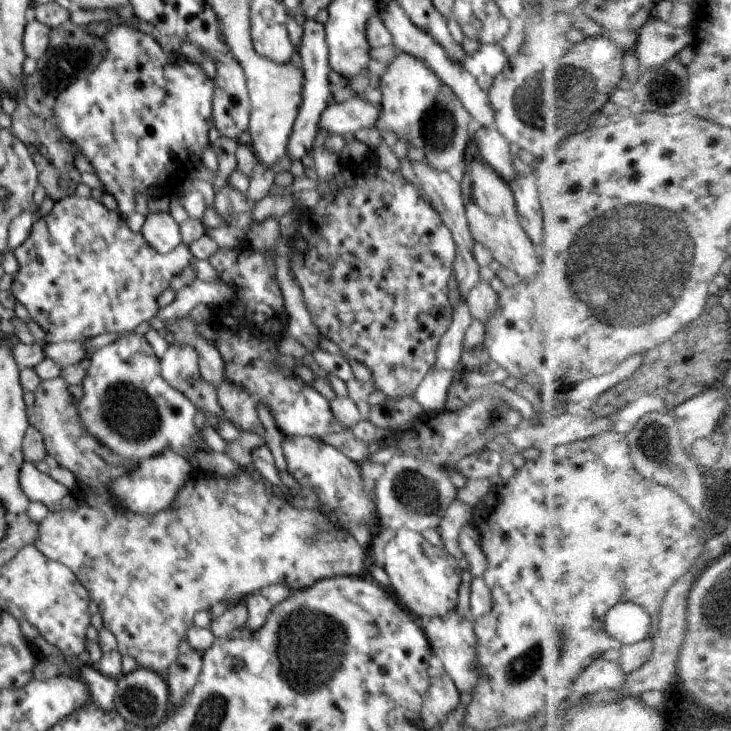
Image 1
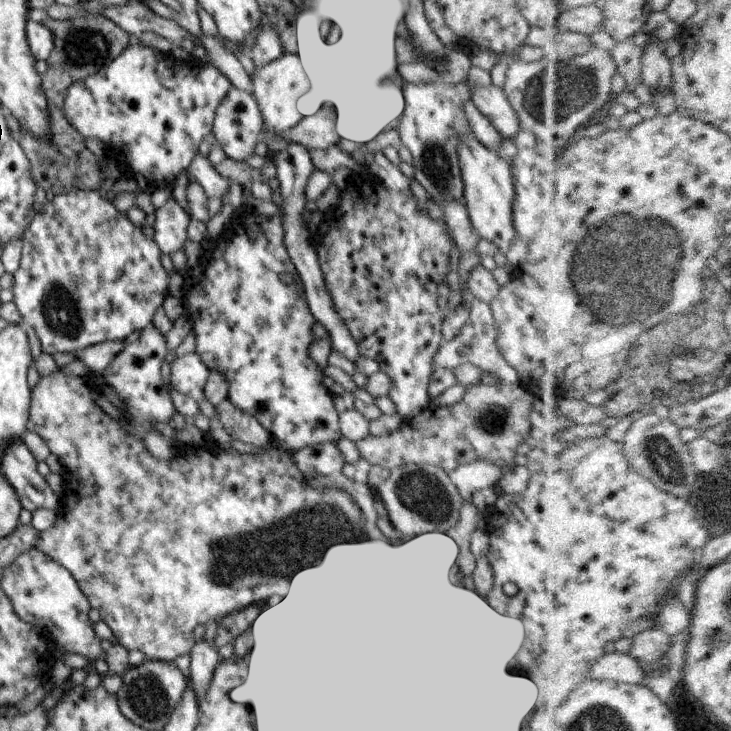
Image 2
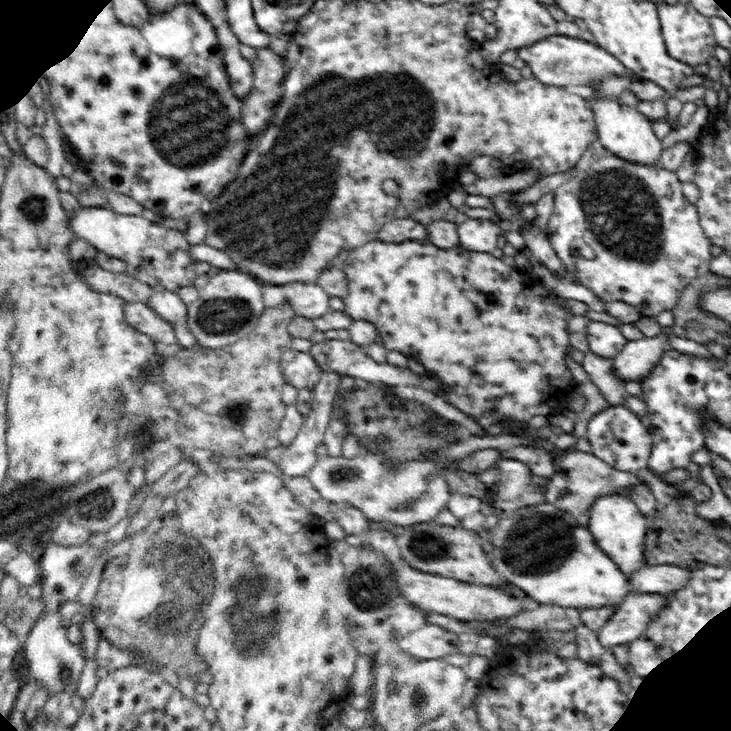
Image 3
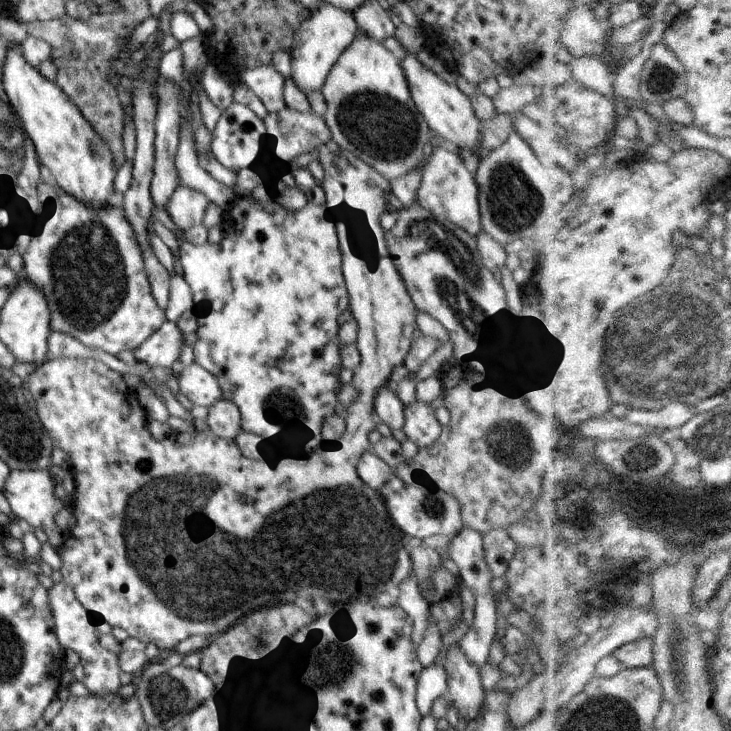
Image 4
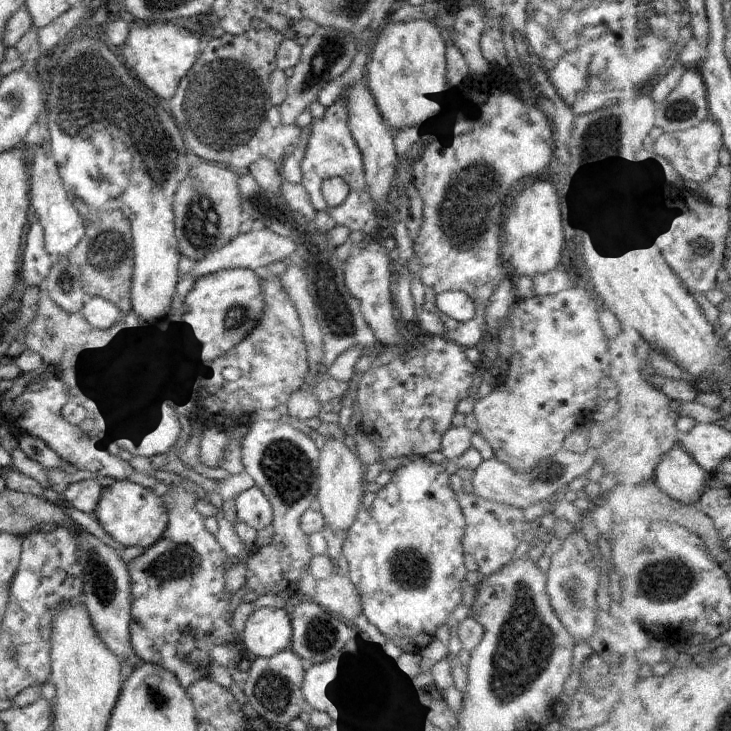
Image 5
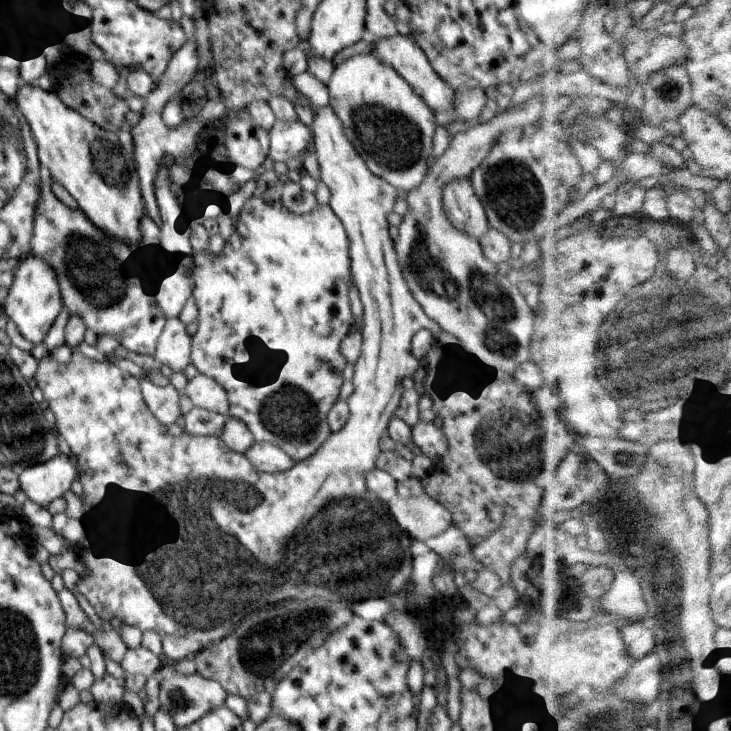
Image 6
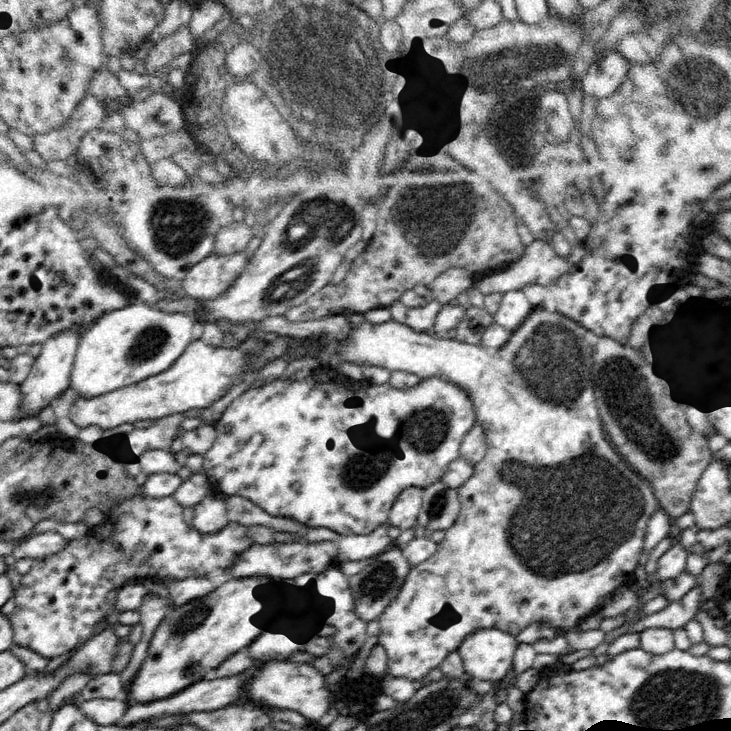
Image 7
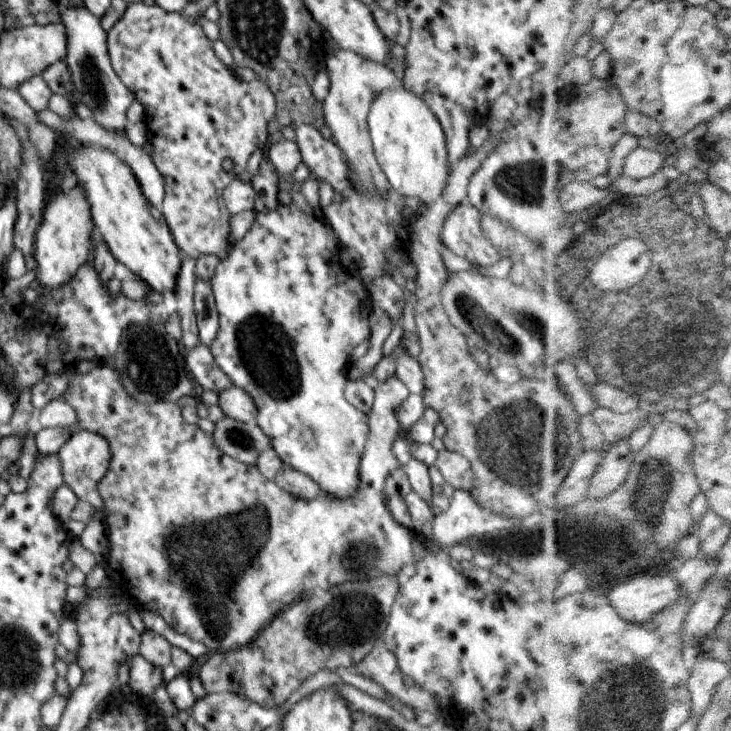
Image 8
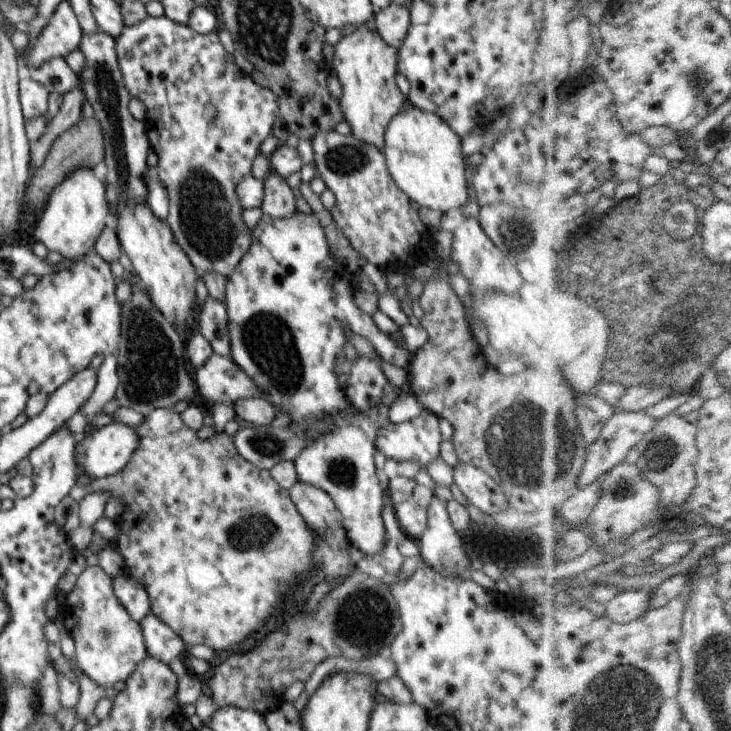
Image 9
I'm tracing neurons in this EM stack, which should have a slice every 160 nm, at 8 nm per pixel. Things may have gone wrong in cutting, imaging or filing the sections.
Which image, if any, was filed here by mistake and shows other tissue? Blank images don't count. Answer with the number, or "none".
5

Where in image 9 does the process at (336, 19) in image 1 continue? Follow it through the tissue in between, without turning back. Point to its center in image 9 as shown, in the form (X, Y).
(426, 160)

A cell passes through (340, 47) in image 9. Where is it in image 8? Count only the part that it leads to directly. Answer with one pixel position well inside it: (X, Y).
(355, 81)

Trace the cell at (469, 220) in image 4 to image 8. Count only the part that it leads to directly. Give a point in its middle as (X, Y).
(463, 234)

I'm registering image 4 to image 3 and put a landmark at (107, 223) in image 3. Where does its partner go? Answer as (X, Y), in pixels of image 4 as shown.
(447, 649)

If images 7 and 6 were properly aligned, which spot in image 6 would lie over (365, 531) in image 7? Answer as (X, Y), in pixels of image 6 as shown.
(200, 355)

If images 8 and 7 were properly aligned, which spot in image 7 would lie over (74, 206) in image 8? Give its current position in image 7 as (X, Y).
(223, 666)

